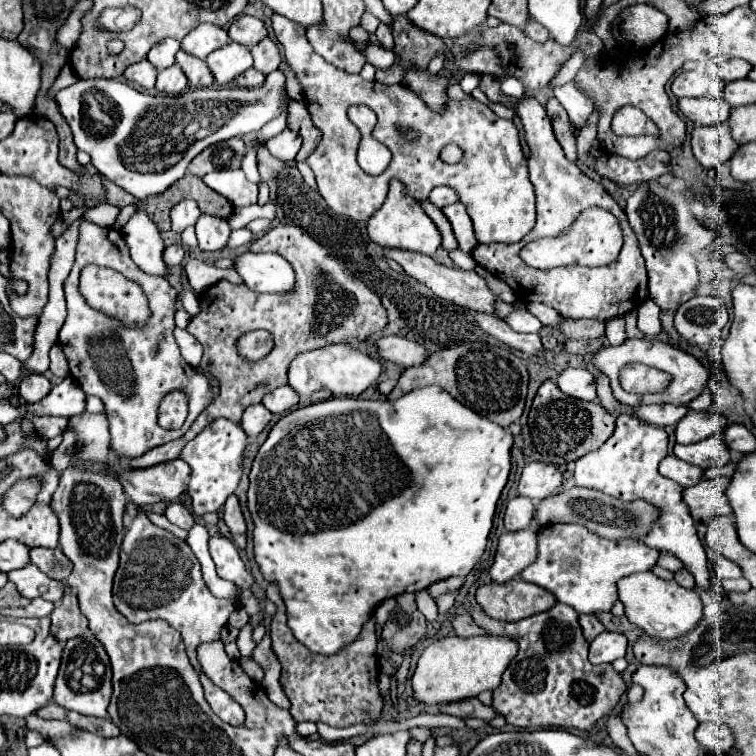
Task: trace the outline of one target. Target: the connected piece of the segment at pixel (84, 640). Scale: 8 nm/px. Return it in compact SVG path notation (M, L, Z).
M85 632L83 636L77 636L73 640L67 640L63 650L63 662L61 662L57 684L55 684L53 702L57 702L59 706L67 710L75 710L79 714L105 718L111 694L113 694L111 664L103 644L91 632Z

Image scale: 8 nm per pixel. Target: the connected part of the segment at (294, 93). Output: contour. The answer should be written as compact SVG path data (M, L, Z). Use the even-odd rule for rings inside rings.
M281 62L281 66L279 66L279 68L281 68L281 70L285 72L285 76L287 76L287 82L285 82L285 86L287 86L287 92L289 92L291 100L297 100L297 102L301 102L301 100L303 100L303 88L301 88L301 84L297 82L295 74L291 72L289 64L287 64L287 62Z

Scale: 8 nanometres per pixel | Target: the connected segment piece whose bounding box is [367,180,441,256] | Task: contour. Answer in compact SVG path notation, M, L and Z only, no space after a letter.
M391 180L389 194L387 194L383 206L367 222L367 232L369 232L369 238L385 250L399 248L399 250L411 250L411 252L431 256L441 246L441 232L437 230L433 220L429 220L429 216L425 216L419 202L413 200L405 192L405 186L399 180Z

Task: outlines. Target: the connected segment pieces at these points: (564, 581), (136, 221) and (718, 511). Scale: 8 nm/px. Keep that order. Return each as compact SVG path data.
M547 524L537 532L539 556L519 578L547 588L563 604L573 606L579 614L609 612L617 602L617 580L633 572L651 570L659 550L639 540L609 540L589 532L579 524Z
M137 204L137 214L123 226L123 236L129 244L133 262L151 276L167 276L169 268L163 262L165 244L159 236L155 222L145 214L143 206Z
M715 476L683 490L683 500L691 508L691 516L695 522L707 524L715 516L733 514L733 508L729 506L729 500L725 496L729 482L731 478L727 476Z

